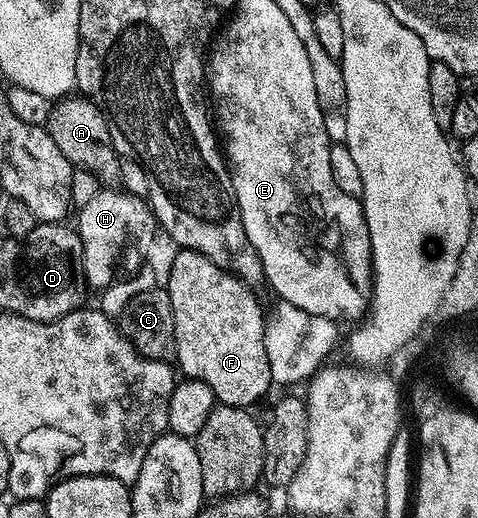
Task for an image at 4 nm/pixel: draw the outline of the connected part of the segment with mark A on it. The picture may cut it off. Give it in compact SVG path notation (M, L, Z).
M66 96L49 111L47 129L51 140L59 144L59 152L67 156L67 160L76 169L91 172L98 183L117 184L121 181L122 159L113 146L109 125L105 115L93 102L84 96Z

